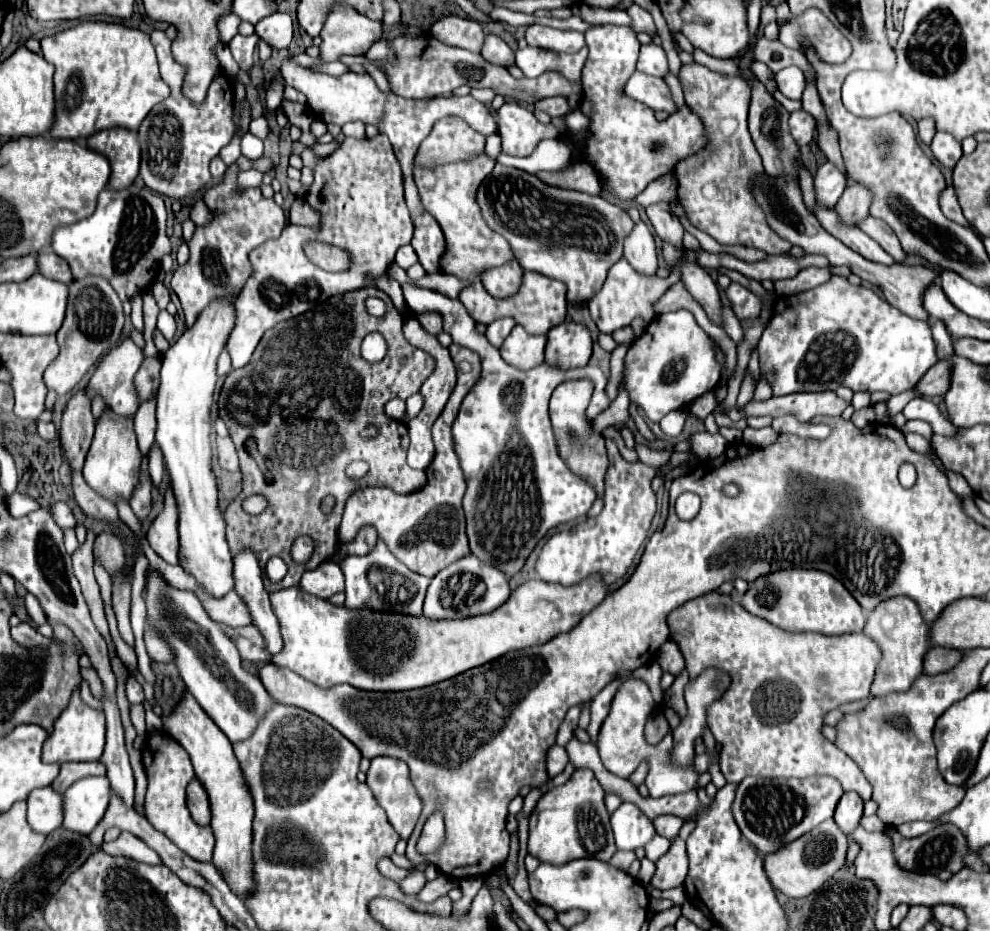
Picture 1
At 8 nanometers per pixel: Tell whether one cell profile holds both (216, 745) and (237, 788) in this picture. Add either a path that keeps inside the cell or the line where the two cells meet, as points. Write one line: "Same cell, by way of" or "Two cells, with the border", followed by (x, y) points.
Same cell, by way of (224, 772)

